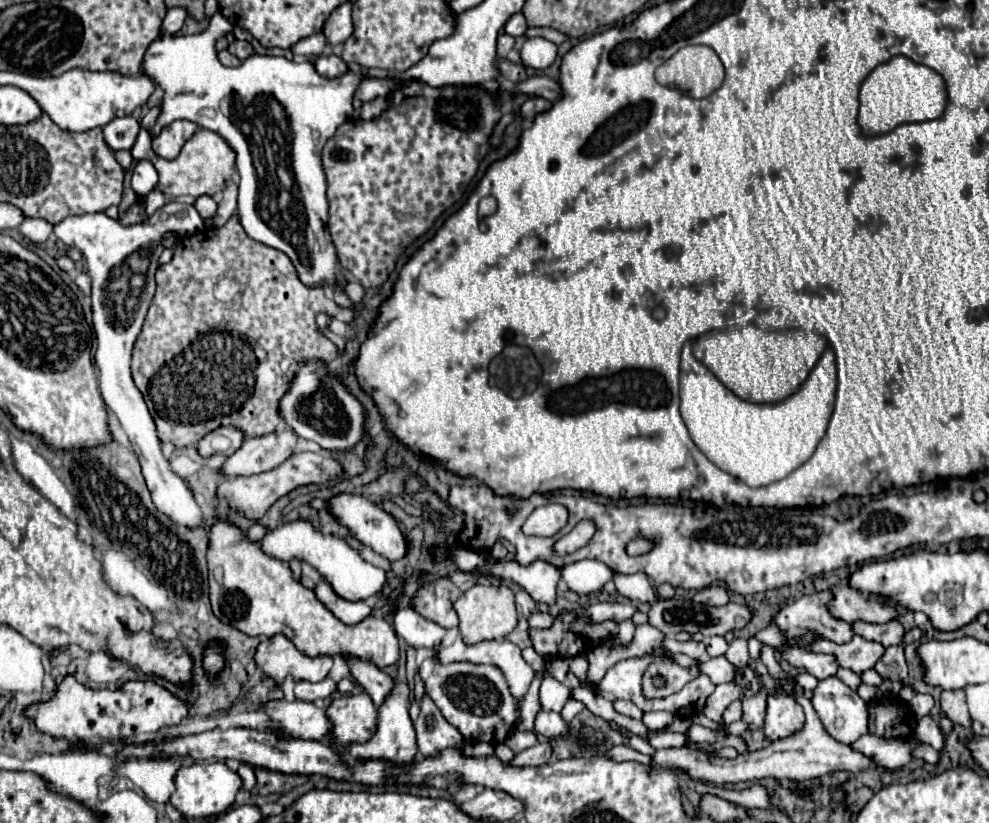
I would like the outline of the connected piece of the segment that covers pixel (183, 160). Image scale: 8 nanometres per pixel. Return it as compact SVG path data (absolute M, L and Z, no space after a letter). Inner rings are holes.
M141 130L133 148L131 148L131 156L133 160L151 160L159 172L159 190L169 196L169 198L177 198L177 196L213 196L217 192L221 192L229 182L231 176L235 172L235 152L233 148L229 148L227 140L217 136L217 132L211 130L199 130L191 140L187 140L187 144L183 146L181 154L175 160L163 160L159 158L153 150L151 150L151 136L147 130Z

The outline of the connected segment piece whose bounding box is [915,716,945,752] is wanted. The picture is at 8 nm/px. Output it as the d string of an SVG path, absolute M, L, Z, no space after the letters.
M925 716L925 718L921 718L921 720L917 722L915 734L917 734L917 738L919 738L921 742L931 744L937 752L941 752L941 750L945 748L943 736L941 736L941 732L939 732L939 726L931 720L931 716Z

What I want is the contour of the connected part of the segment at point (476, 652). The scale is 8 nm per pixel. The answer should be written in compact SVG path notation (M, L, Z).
M457 636L457 640L451 646L439 648L437 660L441 664L451 664L451 662L495 664L503 670L511 686L511 694L515 698L523 698L531 680L535 678L535 670L523 660L521 648L509 640L491 640L467 646L461 640L461 636Z

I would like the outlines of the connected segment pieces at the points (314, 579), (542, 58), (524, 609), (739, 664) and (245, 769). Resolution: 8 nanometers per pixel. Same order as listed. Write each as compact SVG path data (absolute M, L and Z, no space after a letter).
M303 562L303 578L301 578L301 584L305 588L313 590L319 584L319 580L321 580L321 574L313 566L309 566L307 562Z
M527 38L521 48L521 60L525 66L543 70L553 64L557 56L557 46L545 38Z
M521 590L521 592L515 594L515 602L517 602L517 610L519 610L523 616L531 616L531 614L533 614L533 610L535 610L535 600L533 600L525 590Z
M735 638L729 644L729 650L725 652L725 658L735 666L735 668L745 668L749 664L749 650L747 650L747 640L745 638Z
M241 764L237 774L243 780L243 790L251 790L255 786L255 772L253 772L253 768L249 764Z

